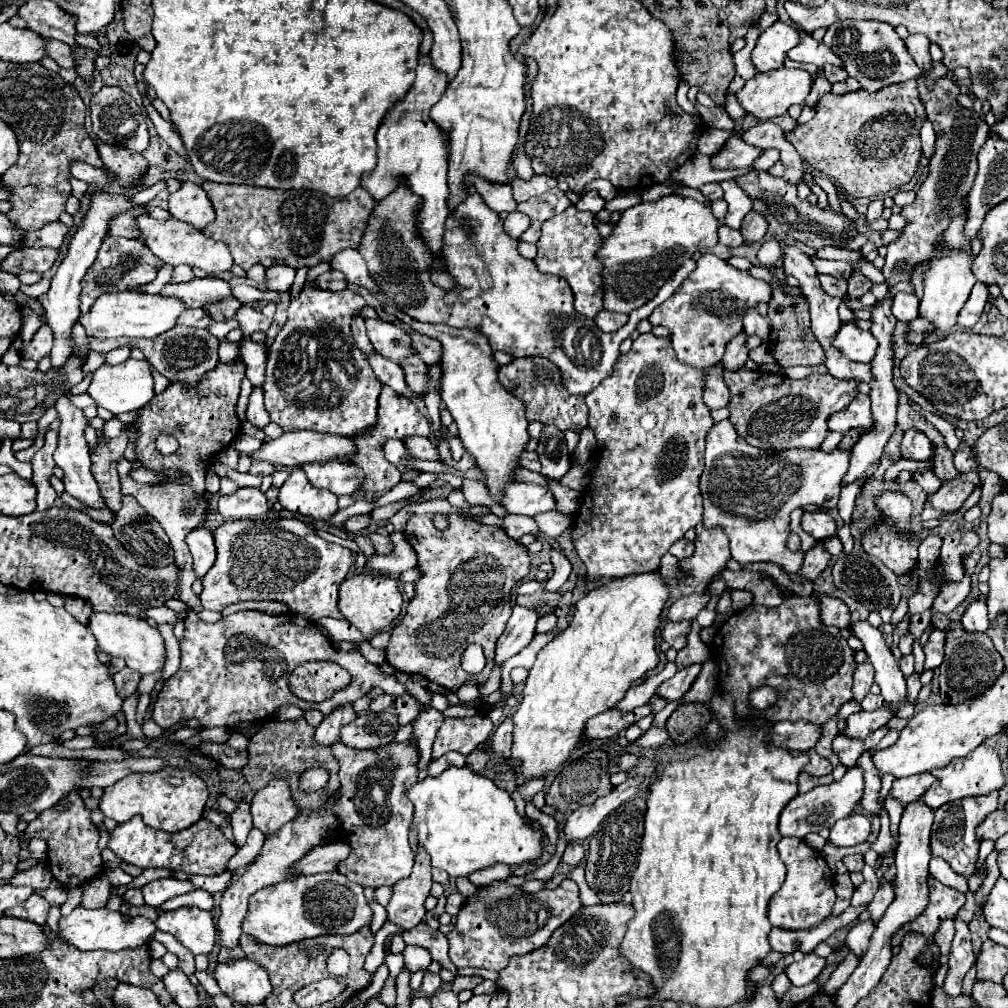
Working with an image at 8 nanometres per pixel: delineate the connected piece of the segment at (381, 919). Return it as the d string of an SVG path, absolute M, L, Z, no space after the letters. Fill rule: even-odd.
M369 902L369 908L373 910L373 920L371 920L371 924L369 924L369 928L371 928L371 932L375 934L383 924L385 924L385 920L387 920L387 910L379 904L379 902Z

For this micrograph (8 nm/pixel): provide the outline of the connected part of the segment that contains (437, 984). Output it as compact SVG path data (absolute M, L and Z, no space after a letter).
M425 972L423 984L421 984L421 988L419 988L415 994L417 994L417 996L433 996L439 988L441 988L441 978L439 978L439 974Z

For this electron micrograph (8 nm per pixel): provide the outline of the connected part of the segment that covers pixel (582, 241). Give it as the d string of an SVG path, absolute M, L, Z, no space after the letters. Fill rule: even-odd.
M571 204L557 218L543 222L541 240L537 242L539 254L535 258L537 270L543 274L565 278L575 294L575 310L587 318L595 318L603 310L603 280L601 280L601 262L597 260L597 248L603 244L599 236L593 214L577 212Z

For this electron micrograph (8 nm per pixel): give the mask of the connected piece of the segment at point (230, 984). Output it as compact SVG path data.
M249 958L217 962L213 978L221 986L223 994L241 1004L263 1004L271 992L271 982L265 968Z

